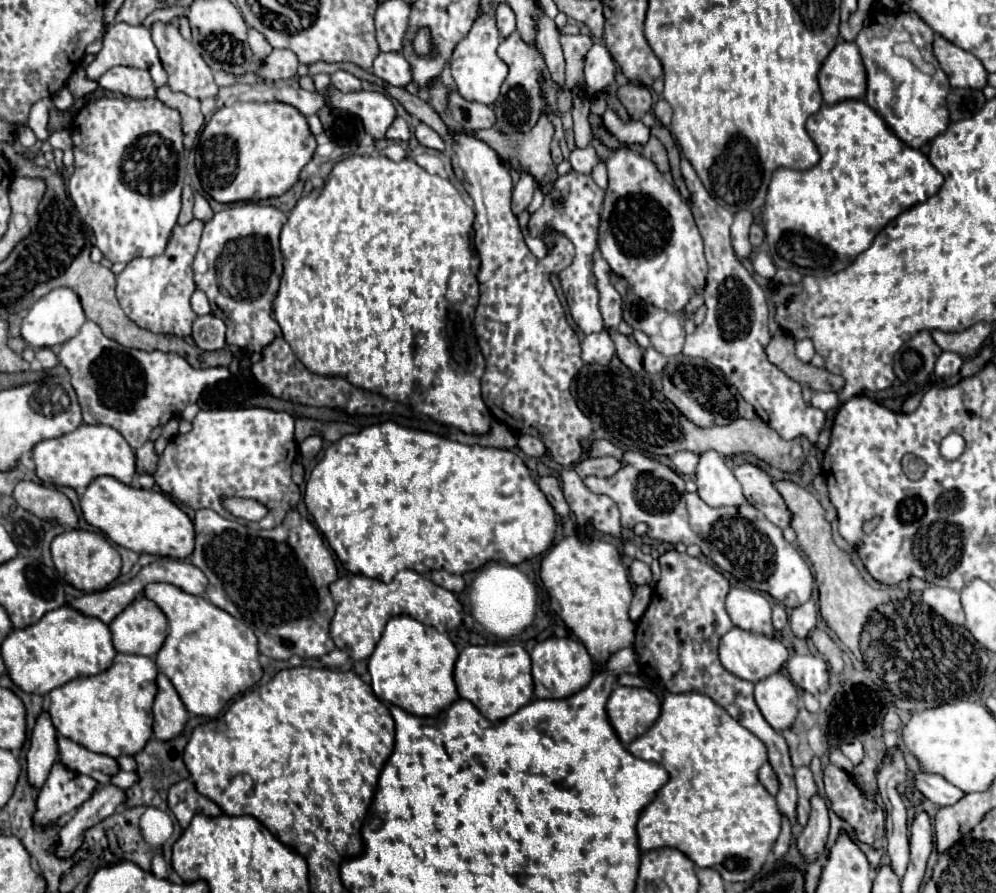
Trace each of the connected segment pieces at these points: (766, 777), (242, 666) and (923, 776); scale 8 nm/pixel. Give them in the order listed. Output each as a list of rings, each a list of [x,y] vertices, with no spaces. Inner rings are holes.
[[[765,762],[765,764],[761,766],[761,770],[759,770],[759,782],[765,786],[765,790],[767,790],[771,796],[775,796],[775,794],[777,794],[779,782],[777,782],[777,778],[775,778],[773,768],[771,768],[771,764],[769,764],[769,762]]]
[[[167,582],[147,584],[143,588],[143,596],[153,600],[167,616],[169,632],[167,632],[167,638],[165,638],[161,650],[155,656],[155,662],[157,662],[159,670],[173,682],[177,694],[181,696],[185,708],[191,714],[215,718],[229,704],[229,700],[233,696],[237,696],[239,692],[243,692],[243,690],[251,688],[255,682],[259,682],[259,678],[263,676],[263,670],[259,664],[257,638],[255,638],[253,630],[249,626],[245,626],[241,620],[237,620],[231,614],[227,614],[225,610],[217,608],[205,596],[187,594],[181,588],[167,584]]]
[[[921,770],[913,774],[911,786],[915,790],[919,790],[925,798],[929,798],[937,806],[955,804],[963,796],[963,792],[959,788],[955,788],[953,784],[949,784],[943,776],[927,774],[927,772],[921,772]]]

